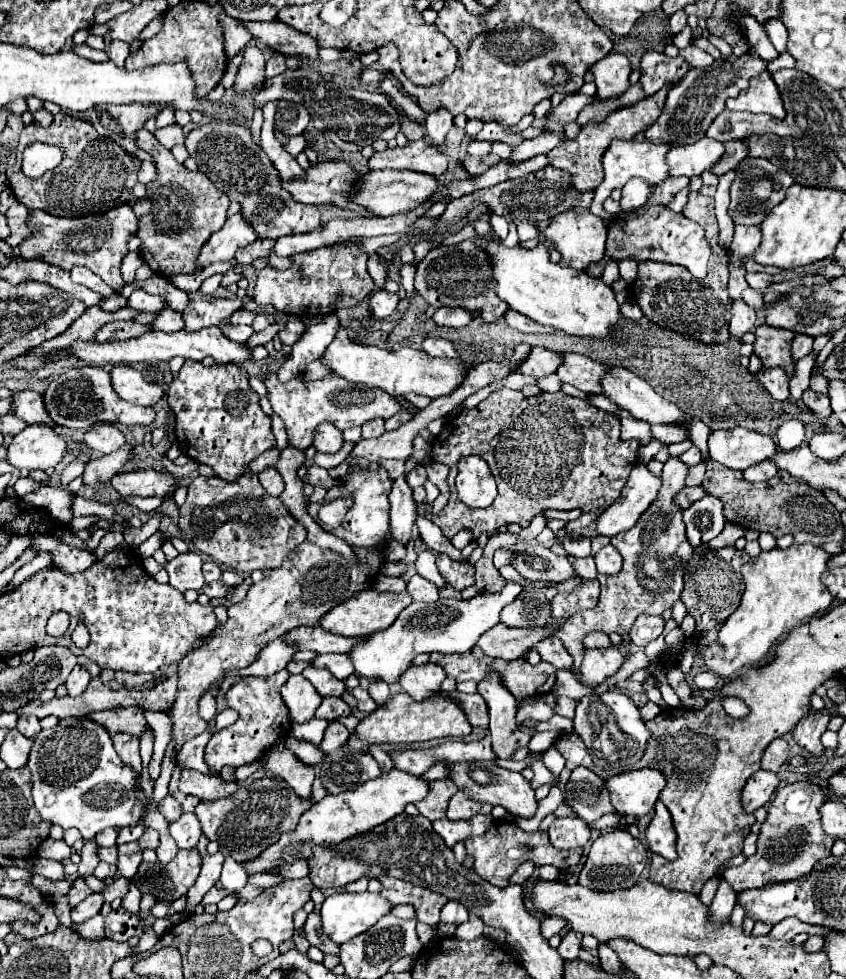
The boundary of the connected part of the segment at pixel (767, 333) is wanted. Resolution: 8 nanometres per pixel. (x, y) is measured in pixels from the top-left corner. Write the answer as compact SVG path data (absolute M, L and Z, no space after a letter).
M758 326L756 328L754 352L760 356L764 366L780 366L786 374L794 372L794 362L791 357L791 343L795 332L788 329Z

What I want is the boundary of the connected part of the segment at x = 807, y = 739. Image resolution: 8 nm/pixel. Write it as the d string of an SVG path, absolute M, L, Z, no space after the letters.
M810 710L808 716L804 716L796 728L794 728L794 738L798 744L802 744L810 754L824 754L824 746L820 744L820 736L824 734L828 726L830 714L828 710Z

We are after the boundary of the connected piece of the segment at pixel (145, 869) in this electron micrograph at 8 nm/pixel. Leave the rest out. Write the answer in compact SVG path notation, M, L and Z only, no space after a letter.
M196 848L180 850L174 860L166 866L142 862L138 874L134 876L140 892L152 892L158 900L176 900L186 894L186 890L198 878L202 860Z

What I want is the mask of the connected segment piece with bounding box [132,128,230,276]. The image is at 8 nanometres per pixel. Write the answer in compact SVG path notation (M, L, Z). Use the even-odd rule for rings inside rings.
M146 128L138 130L138 146L152 156L158 168L156 178L146 184L146 196L132 206L138 216L136 236L142 240L142 258L156 274L192 274L196 272L194 260L202 244L226 222L230 200L216 190L202 172L190 172L184 164L176 162L172 152L166 150Z

